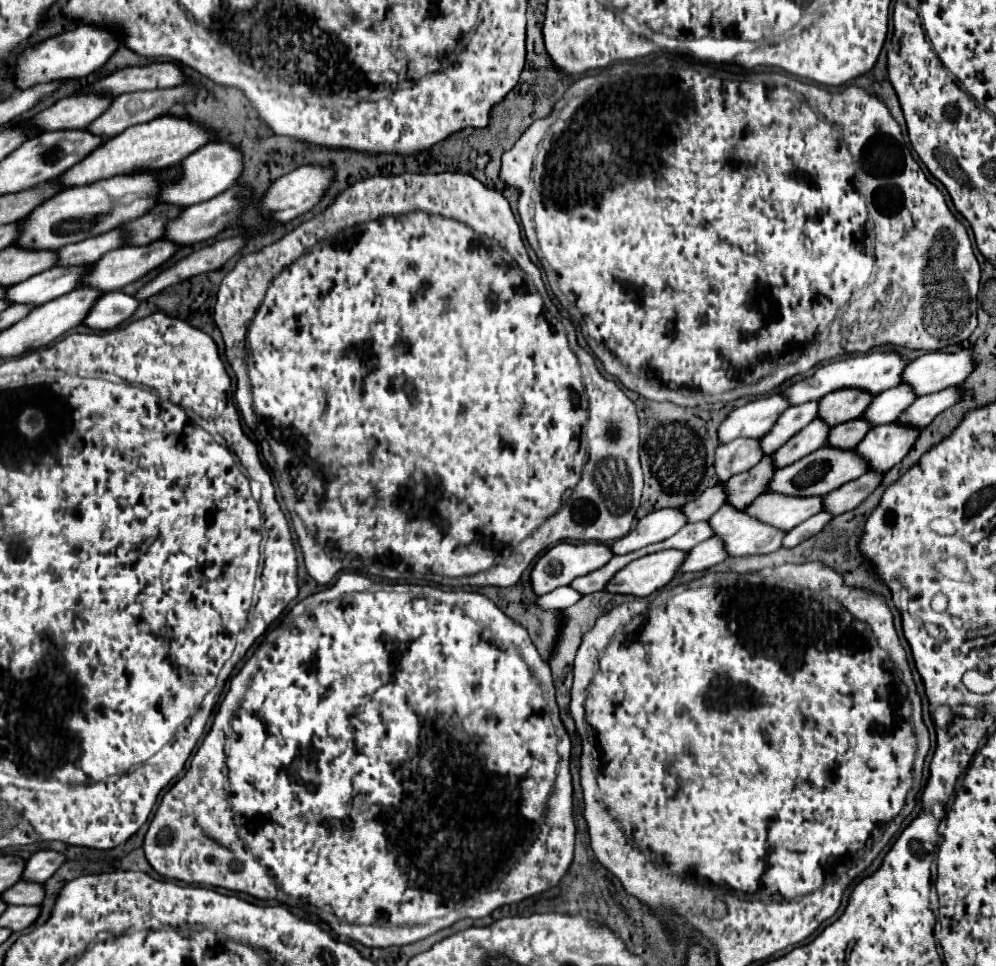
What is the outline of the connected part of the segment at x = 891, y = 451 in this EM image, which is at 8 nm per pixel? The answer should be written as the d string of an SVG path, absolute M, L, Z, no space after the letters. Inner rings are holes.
M896 422L874 426L856 446L856 452L868 460L872 470L888 472L908 454L918 436L920 430L904 430L904 426L896 426Z

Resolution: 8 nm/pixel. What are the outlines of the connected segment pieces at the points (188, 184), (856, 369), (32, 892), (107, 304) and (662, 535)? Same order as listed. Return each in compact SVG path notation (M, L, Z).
M228 142L206 144L200 150L196 150L194 154L190 154L188 158L184 158L180 162L180 166L182 166L182 178L168 182L162 188L160 202L178 204L178 206L184 206L184 208L222 194L232 184L236 184L236 180L244 172L244 164L240 164L240 150L236 150L234 146L228 146Z
M868 352L868 354L858 354L858 356L848 356L844 360L836 360L830 362L826 366L820 366L812 376L798 380L796 384L792 384L790 388L784 390L784 396L790 400L792 406L796 404L804 404L810 400L820 400L822 396L826 396L832 390L838 388L862 388L868 390L870 394L880 394L896 384L900 384L900 374L904 372L904 366L908 366L910 362L898 354L898 352Z
M18 882L14 884L10 890L6 890L2 894L2 900L8 902L10 906L12 904L26 904L26 906L32 906L32 904L42 904L44 900L44 884L40 882Z
M108 292L100 302L96 302L86 316L84 324L94 330L112 330L126 322L138 308L140 300L124 292Z
M680 508L654 510L648 516L644 516L636 524L636 528L630 530L630 534L616 540L612 544L612 550L614 550L614 554L628 554L628 552L640 550L648 544L670 538L672 534L676 534L676 530L680 530L686 524L688 524L688 520L684 518L684 512Z

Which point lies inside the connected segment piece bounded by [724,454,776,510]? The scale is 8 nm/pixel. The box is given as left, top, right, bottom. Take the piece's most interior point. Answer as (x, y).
(743, 488)

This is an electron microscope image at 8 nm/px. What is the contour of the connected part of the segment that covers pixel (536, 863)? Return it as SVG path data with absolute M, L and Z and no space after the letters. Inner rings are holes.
M344 572L326 590L310 594L308 598L298 602L280 620L280 624L272 632L266 634L266 638L260 642L260 650L256 648L252 658L232 678L230 690L224 696L222 704L218 706L216 716L214 716L214 724L212 724L208 736L204 738L204 742L200 744L198 752L194 754L188 772L184 774L184 778L180 778L164 794L164 798L162 798L150 826L148 826L148 832L144 836L144 846L142 846L144 854L150 862L150 866L164 878L182 880L182 882L188 882L188 884L226 888L226 890L234 890L234 892L246 892L246 894L250 894L258 900L278 900L282 904L288 904L290 908L302 910L306 916L316 914L338 936L344 936L348 940L356 940L356 942L360 942L364 946L370 946L370 948L404 946L404 944L418 942L418 940L422 940L422 938L426 938L426 936L430 936L430 934L434 934L442 928L452 926L458 920L484 918L484 916L492 914L498 906L516 904L516 902L522 902L530 896L538 896L538 894L554 888L564 878L564 874L568 872L568 868L572 864L572 858L574 858L574 836L576 836L576 824L574 824L573 816L573 784L570 771L572 742L570 735L560 722L559 712L550 666L540 658L536 646L528 638L528 632L518 622L512 622L512 618L508 618L504 612L500 612L500 608L490 598L486 598L484 594L470 592L470 590L442 590L442 588L432 584L404 584L389 582L388 580L372 580L366 574ZM556 742L558 742L557 752L560 756L557 774ZM372 808L378 810L374 816L370 812ZM416 834L432 834L432 838L416 838Z

